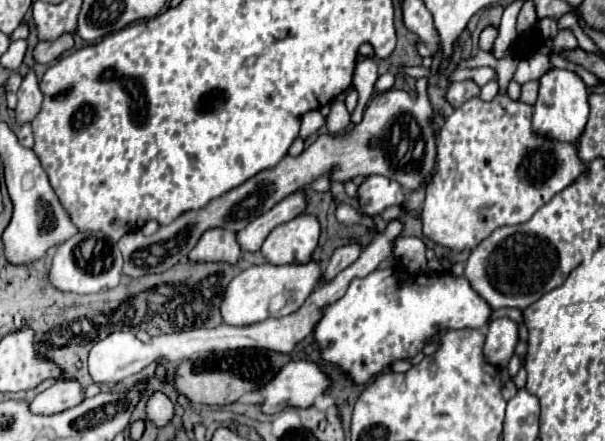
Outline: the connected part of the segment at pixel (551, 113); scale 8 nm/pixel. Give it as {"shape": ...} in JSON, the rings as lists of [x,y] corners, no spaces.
{"shape":[[[551,67],[547,73],[541,75],[539,97],[537,97],[537,103],[533,105],[533,129],[535,131],[539,131],[543,135],[559,137],[561,141],[575,143],[579,139],[579,135],[583,133],[587,115],[589,115],[587,85],[575,71]]]}

